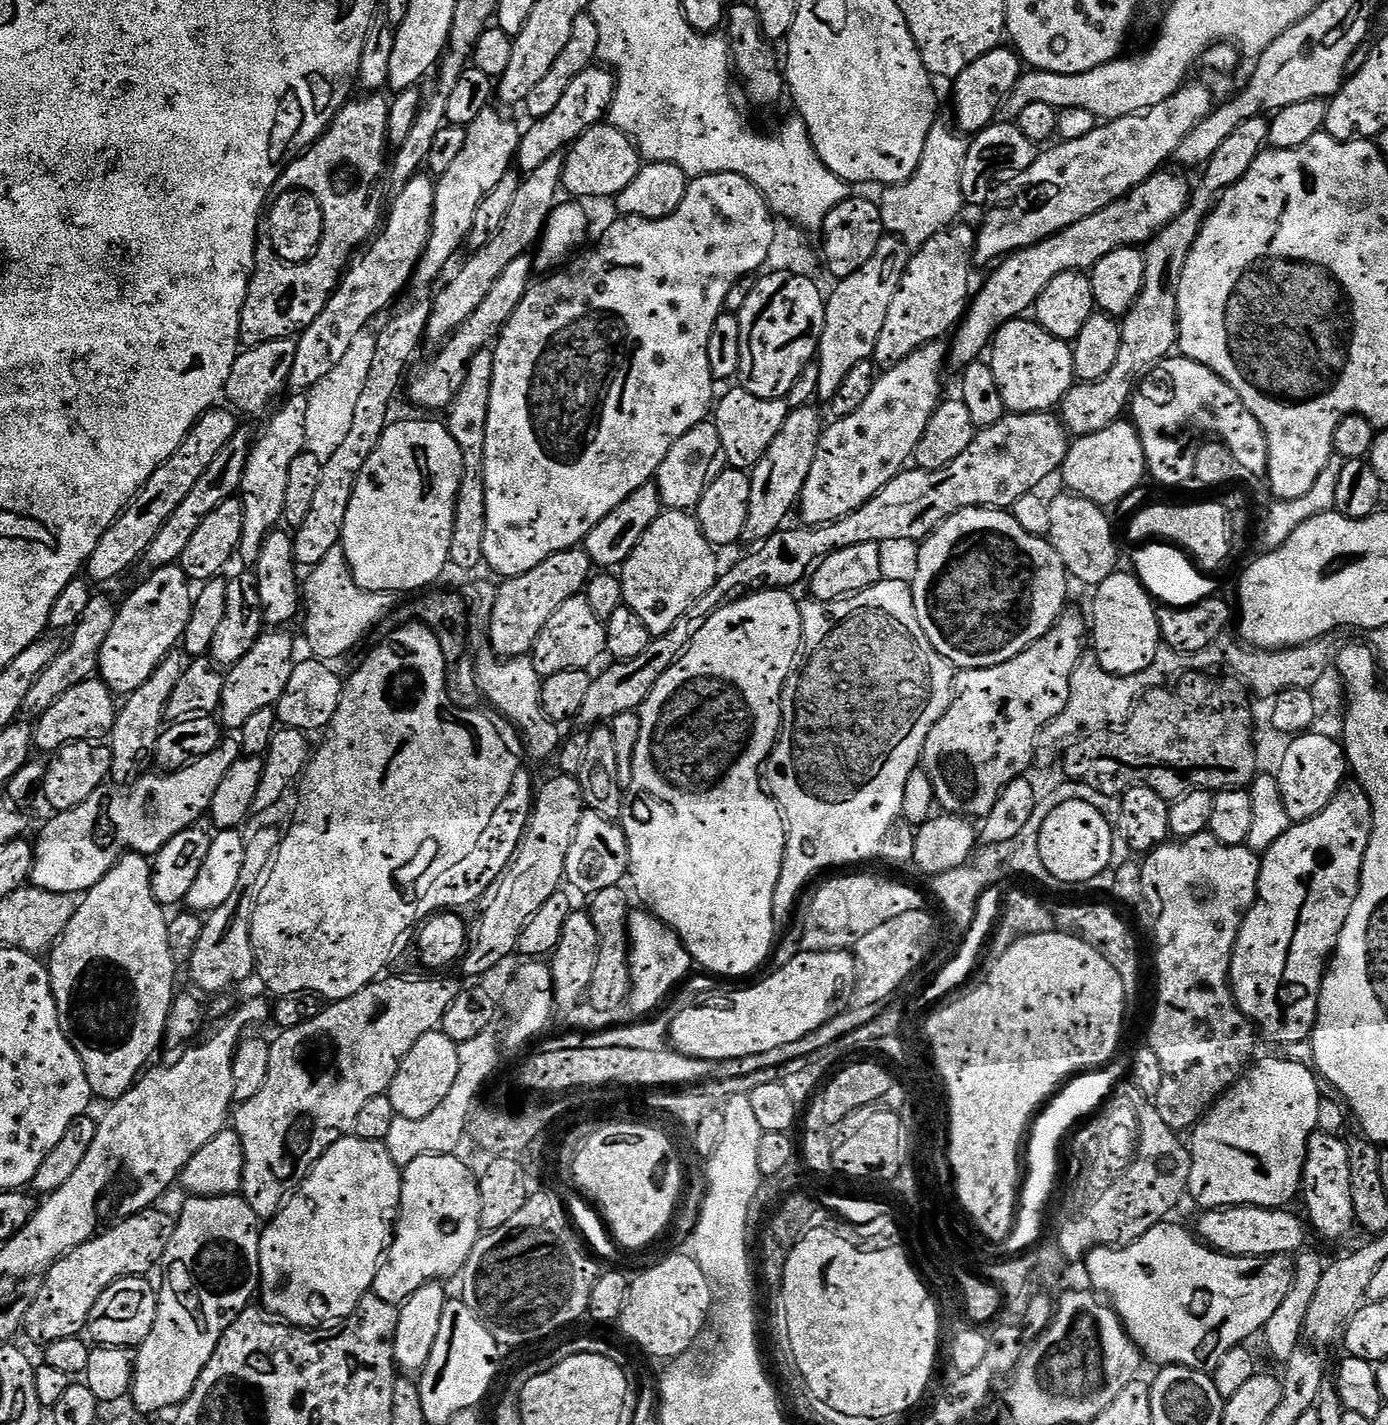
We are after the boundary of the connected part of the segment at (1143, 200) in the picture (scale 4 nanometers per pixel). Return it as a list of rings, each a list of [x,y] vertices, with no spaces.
[[[1169,170],[1155,172],[1146,182],[1130,190],[1127,196],[1116,200],[1110,206],[1098,210],[1098,214],[1090,214],[1090,218],[1082,218],[1082,222],[1074,222],[1074,226],[1066,226],[1064,232],[1054,234],[1042,242],[1029,248],[1019,248],[1010,256],[1005,256],[991,269],[988,281],[975,289],[968,305],[964,319],[956,325],[950,336],[951,363],[967,366],[977,363],[980,356],[989,351],[996,332],[1006,322],[1023,317],[1024,312],[1033,307],[1037,298],[1058,278],[1058,274],[1067,272],[1087,273],[1106,254],[1114,254],[1119,248],[1135,248],[1147,245],[1158,233],[1188,204],[1190,184]]]

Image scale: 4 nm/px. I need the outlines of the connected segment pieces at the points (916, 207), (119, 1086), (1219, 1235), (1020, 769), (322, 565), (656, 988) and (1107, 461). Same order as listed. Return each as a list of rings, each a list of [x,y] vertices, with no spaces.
[[[937,115],[930,126],[930,134],[926,134],[926,147],[922,149],[918,170],[914,170],[906,182],[885,187],[881,191],[884,193],[878,196],[885,233],[899,236],[909,246],[919,246],[961,219],[960,211],[966,207],[966,201],[960,175],[968,146],[969,141],[954,131],[953,117]]]
[[[127,851],[89,892],[83,893],[82,899],[77,903],[75,914],[70,918],[70,922],[63,934],[60,935],[59,940],[52,945],[50,955],[46,960],[48,977],[52,983],[52,993],[58,1006],[58,1018],[60,1019],[62,1030],[66,1034],[66,1038],[74,1046],[74,1050],[82,1058],[93,1097],[100,1099],[101,1096],[104,1102],[116,1100],[122,1094],[126,1094],[131,1090],[141,1073],[149,1067],[148,1059],[155,1054],[160,1044],[162,1046],[166,1038],[168,1015],[172,1009],[173,999],[178,992],[178,987],[176,988],[178,967],[171,958],[170,945],[167,942],[167,930],[170,920],[168,916],[164,917],[164,912],[166,912],[165,905],[156,900],[156,895],[152,889],[152,860],[145,853]]]
[[[1254,1205],[1214,1208],[1195,1221],[1194,1232],[1207,1247],[1227,1256],[1288,1256],[1301,1251],[1309,1242],[1310,1228],[1287,1207],[1260,1208]]]
[[[1065,610],[1061,612],[1056,620],[1056,625],[1042,638],[1038,638],[1038,642],[1034,642],[1029,648],[1022,650],[1022,654],[1018,654],[1014,658],[1010,658],[1006,662],[1002,662],[993,668],[966,668],[955,673],[952,705],[948,707],[946,714],[942,714],[942,718],[938,722],[934,722],[934,726],[930,730],[930,734],[924,743],[924,755],[922,757],[922,767],[924,773],[930,778],[930,782],[934,788],[937,805],[939,805],[945,813],[965,818],[983,818],[988,816],[990,810],[994,810],[994,802],[1002,794],[1002,790],[1006,786],[1010,786],[1010,782],[1021,779],[1021,777],[1027,773],[1024,771],[1031,766],[1032,756],[1034,760],[1038,752],[1038,733],[1045,728],[1051,720],[1058,718],[1058,714],[1062,714],[1062,710],[1066,710],[1066,702],[1070,698],[1070,674],[1074,674],[1074,666],[1078,666],[1078,662],[1084,657],[1086,651],[1084,640],[1086,644],[1089,636],[1090,624],[1086,619],[1085,613],[1083,616],[1080,612]]]
[[[338,546],[322,558],[311,569],[312,572],[302,584],[302,621],[304,620],[304,636],[308,639],[308,648],[313,657],[325,662],[336,662],[339,656],[344,656],[380,619],[384,612],[388,612],[395,606],[397,597],[391,592],[368,592],[364,588],[358,587],[352,577],[352,572],[348,568],[348,559],[343,547]]]
[[[639,911],[628,913],[628,965],[632,985],[626,1004],[642,1016],[640,1018],[644,1018],[648,1016],[647,1012],[655,1013],[661,1007],[659,1004],[666,998],[668,1000],[689,979],[694,961],[682,938],[671,926],[659,920],[652,912]]]
[[[1117,422],[1098,430],[1094,434],[1075,437],[1069,443],[1064,459],[1062,477],[1069,493],[1085,496],[1101,506],[1116,504],[1123,496],[1128,496],[1144,480],[1146,461],[1141,435],[1131,422]]]

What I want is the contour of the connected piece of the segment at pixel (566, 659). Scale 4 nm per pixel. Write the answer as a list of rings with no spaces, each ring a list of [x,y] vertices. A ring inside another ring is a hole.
[[[581,594],[562,602],[562,606],[554,610],[550,622],[542,626],[542,634],[538,634],[530,653],[530,663],[534,670],[538,670],[541,678],[562,674],[562,670],[588,670],[600,655],[605,655],[607,646],[605,621],[594,614],[587,595]]]

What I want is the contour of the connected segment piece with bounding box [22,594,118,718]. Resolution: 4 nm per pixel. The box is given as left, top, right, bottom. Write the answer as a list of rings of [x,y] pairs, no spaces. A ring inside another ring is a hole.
[[[100,594],[93,595],[90,606],[86,606],[82,618],[78,618],[75,628],[71,629],[69,636],[72,637],[69,638],[68,644],[66,640],[54,662],[50,662],[50,666],[46,666],[42,674],[38,674],[38,682],[30,686],[30,694],[26,694],[26,702],[22,709],[25,717],[38,718],[46,714],[46,710],[50,710],[50,706],[54,706],[54,702],[58,702],[58,698],[66,694],[66,690],[78,686],[78,682],[86,682],[97,675],[102,642],[106,642],[106,634],[110,634],[110,629],[114,626],[117,607],[117,601],[107,600]]]

